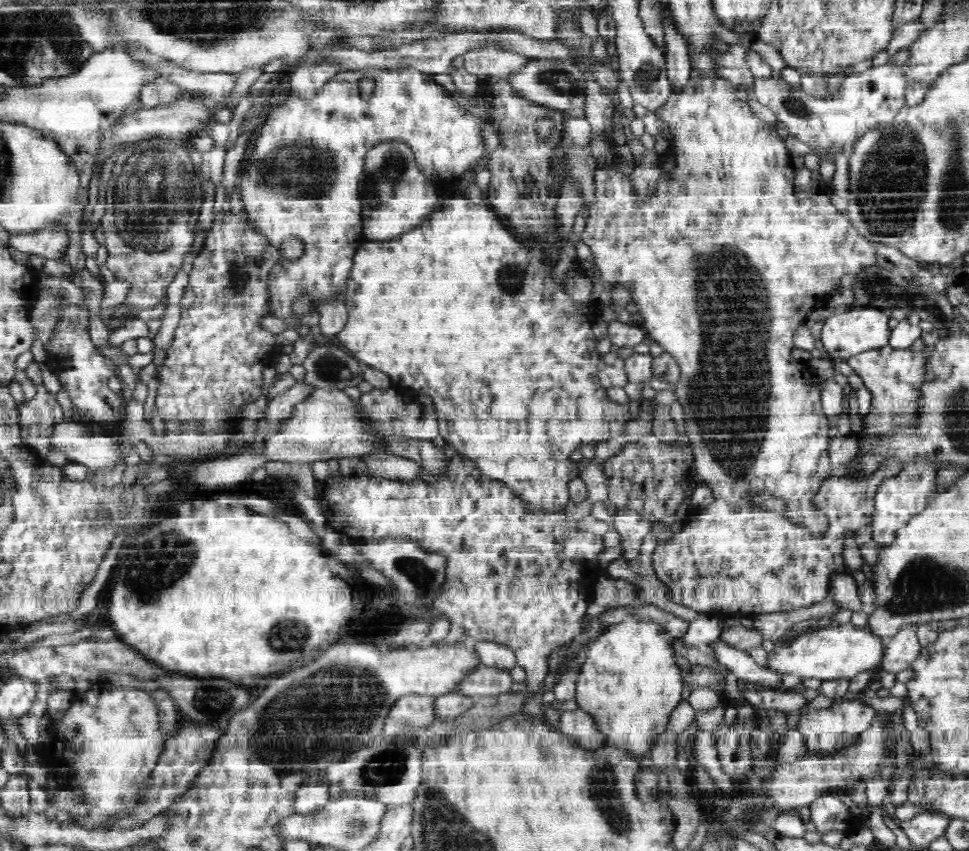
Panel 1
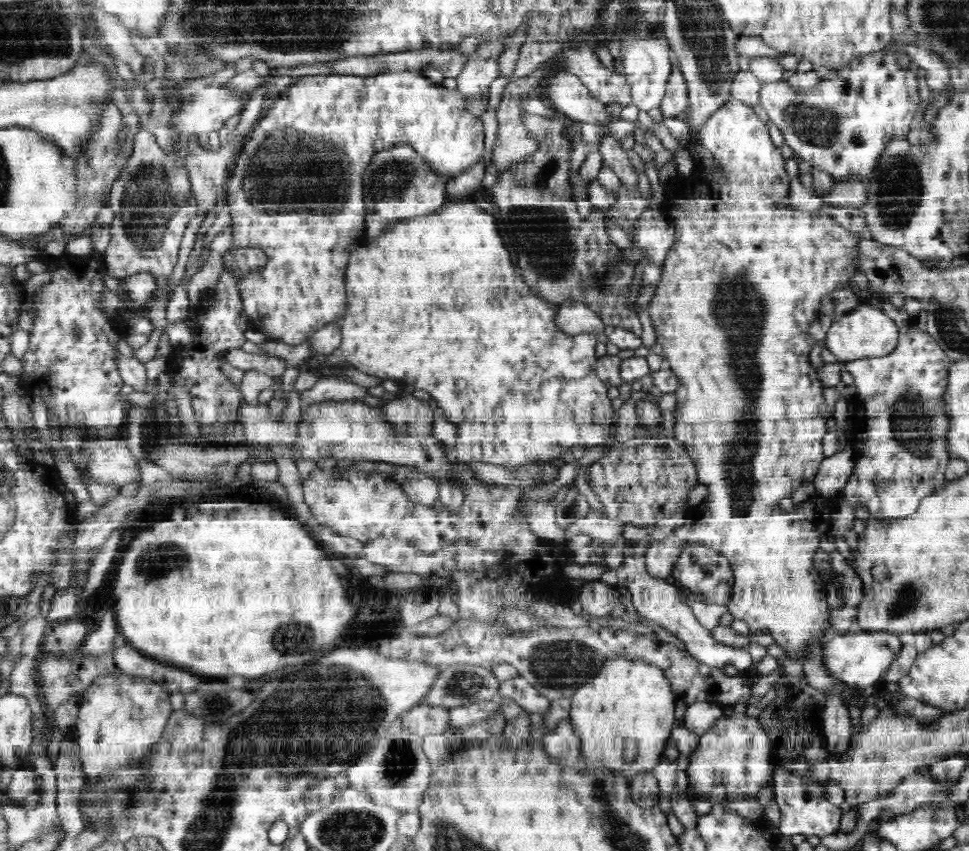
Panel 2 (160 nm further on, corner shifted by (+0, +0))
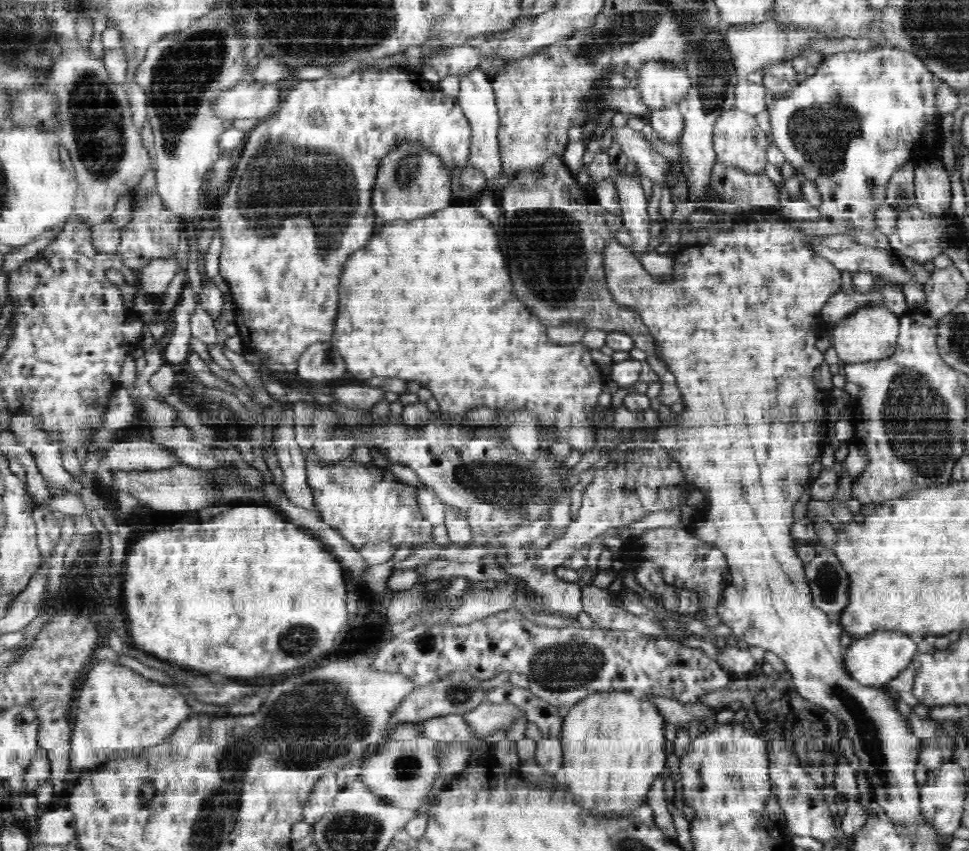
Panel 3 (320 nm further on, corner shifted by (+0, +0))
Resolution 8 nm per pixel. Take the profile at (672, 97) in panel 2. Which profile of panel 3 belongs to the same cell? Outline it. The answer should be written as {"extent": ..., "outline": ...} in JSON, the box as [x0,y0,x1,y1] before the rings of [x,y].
{"extent":[646,104,684,143],"outline":[[[670,104],[660,110],[654,109],[646,120],[650,121],[658,140],[678,143],[684,126],[684,116],[680,114],[678,104]]]}

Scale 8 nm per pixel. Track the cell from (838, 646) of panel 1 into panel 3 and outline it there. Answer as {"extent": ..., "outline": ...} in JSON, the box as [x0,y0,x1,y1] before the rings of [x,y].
{"extent":[844,631,918,688],"outline":[[[876,631],[870,636],[862,637],[862,640],[856,640],[846,650],[844,662],[847,673],[855,681],[869,687],[885,688],[887,682],[904,672],[918,654],[918,646],[910,636],[898,631]]]}

